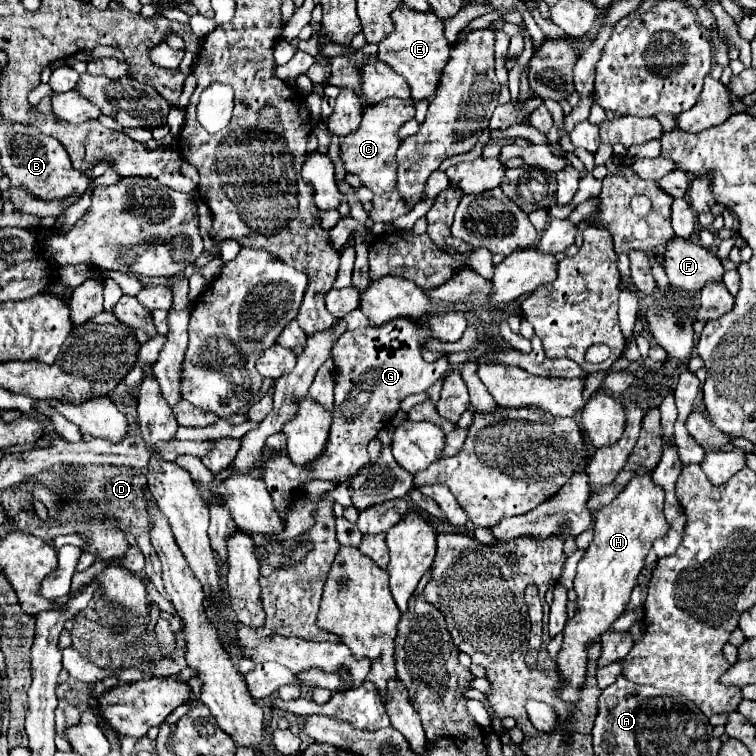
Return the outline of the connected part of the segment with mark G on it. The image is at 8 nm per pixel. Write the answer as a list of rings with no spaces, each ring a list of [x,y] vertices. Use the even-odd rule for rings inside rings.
[[[394,320],[392,324],[384,324],[384,328],[366,326],[358,330],[348,330],[346,336],[332,348],[334,362],[334,414],[332,426],[326,440],[326,448],[320,458],[310,464],[298,466],[292,464],[288,454],[274,452],[266,460],[266,468],[262,480],[266,482],[268,492],[274,498],[274,508],[280,514],[282,522],[286,512],[292,510],[296,494],[304,484],[312,480],[330,480],[334,484],[346,482],[350,476],[358,472],[364,464],[368,464],[368,442],[376,438],[378,430],[384,428],[400,408],[400,402],[416,392],[426,392],[436,380],[440,380],[448,370],[448,360],[440,358],[436,362],[422,360],[422,344],[430,338],[430,328],[420,328],[410,320]]]

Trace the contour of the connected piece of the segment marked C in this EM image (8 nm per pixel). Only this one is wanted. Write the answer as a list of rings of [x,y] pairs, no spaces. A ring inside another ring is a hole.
[[[384,100],[384,104],[372,106],[362,114],[362,124],[356,132],[352,132],[352,136],[342,138],[342,146],[340,146],[340,156],[342,162],[346,166],[346,172],[356,174],[366,188],[370,188],[376,196],[390,192],[392,188],[396,188],[396,170],[398,170],[398,162],[396,162],[396,150],[400,144],[398,138],[398,130],[402,124],[406,124],[408,120],[414,118],[414,100]]]

